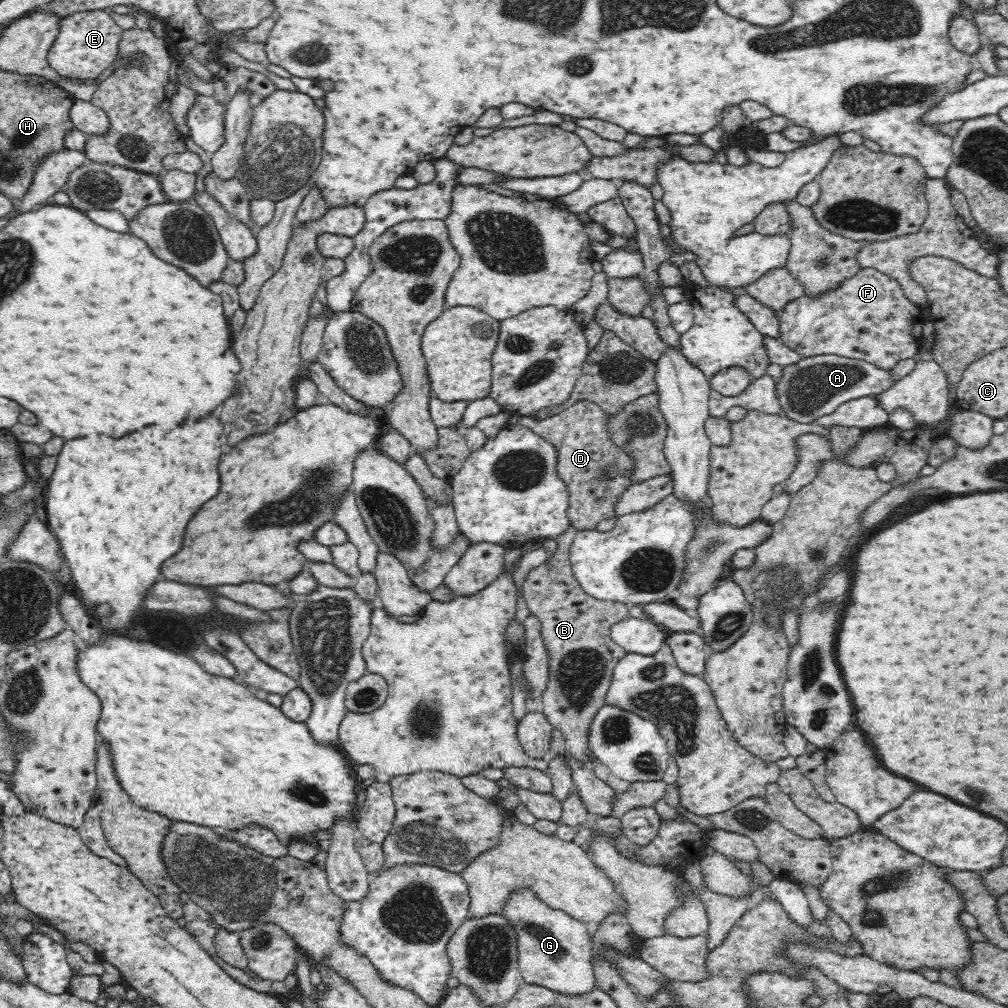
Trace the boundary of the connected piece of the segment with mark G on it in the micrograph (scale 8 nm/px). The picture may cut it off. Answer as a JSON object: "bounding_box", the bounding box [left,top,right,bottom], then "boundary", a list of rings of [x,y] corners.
{"bounding_box":[500,889,596,996],"boundary":[[[522,889],[509,896],[502,905],[500,914],[506,923],[515,928],[518,935],[518,965],[523,980],[528,984],[548,988],[565,996],[580,996],[593,992],[596,988],[595,969],[593,965],[593,942],[586,931],[586,923],[582,923],[561,910],[554,910],[546,903],[538,901],[532,891]]]}

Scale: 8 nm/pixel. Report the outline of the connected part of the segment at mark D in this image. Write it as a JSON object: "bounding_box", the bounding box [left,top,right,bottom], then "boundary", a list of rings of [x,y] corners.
{"bounding_box":[506,400,632,530],"boundary":[[[576,400],[562,412],[552,415],[544,420],[511,414],[506,425],[522,425],[536,434],[551,442],[558,451],[557,471],[560,479],[568,486],[570,493],[570,508],[568,508],[568,519],[578,530],[594,530],[602,520],[612,518],[615,515],[615,504],[620,496],[631,485],[630,470],[632,470],[632,457],[616,447],[608,436],[608,416],[595,402],[590,400]]]}

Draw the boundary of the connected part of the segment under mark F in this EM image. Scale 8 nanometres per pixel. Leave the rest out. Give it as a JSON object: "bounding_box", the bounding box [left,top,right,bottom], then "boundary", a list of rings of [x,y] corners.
{"bounding_box":[776,268,924,370],"boundary":[[[869,268],[860,269],[856,273],[857,274],[855,276],[849,277],[847,280],[844,280],[840,285],[837,285],[836,288],[832,288],[832,290],[826,290],[826,292],[820,292],[820,294],[814,294],[814,296],[808,296],[806,293],[804,293],[797,299],[788,302],[788,304],[784,304],[784,308],[782,308],[782,310],[776,311],[781,341],[786,346],[794,349],[802,357],[814,355],[818,356],[820,354],[835,354],[856,360],[864,360],[884,370],[890,370],[894,368],[900,361],[916,358],[916,354],[918,354],[919,347],[921,346],[923,330],[922,320],[924,320],[924,318],[920,317],[920,314],[922,314],[920,306],[914,304],[904,294],[903,288],[900,287],[900,283],[898,283],[898,281],[896,281],[895,279],[892,279],[892,276],[887,276],[879,270]]]}

